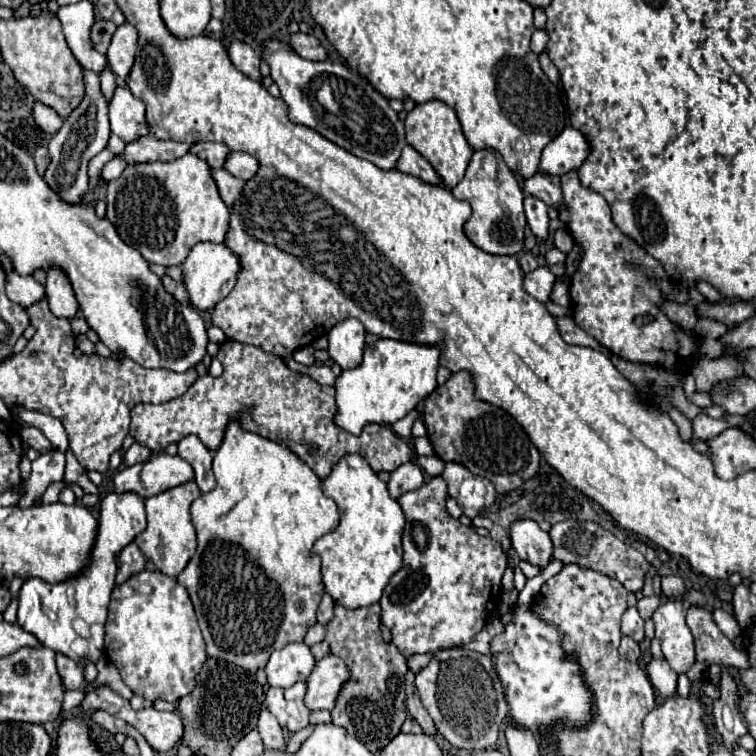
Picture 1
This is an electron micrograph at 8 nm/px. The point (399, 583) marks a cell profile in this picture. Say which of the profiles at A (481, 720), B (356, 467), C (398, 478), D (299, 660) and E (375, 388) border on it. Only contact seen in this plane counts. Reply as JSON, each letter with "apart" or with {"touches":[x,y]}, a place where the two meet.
{"A":{"touches":[447,648]},"B":{"touches":[402,550]},"C":{"touches":[411,490]},"D":"apart","E":"apart"}

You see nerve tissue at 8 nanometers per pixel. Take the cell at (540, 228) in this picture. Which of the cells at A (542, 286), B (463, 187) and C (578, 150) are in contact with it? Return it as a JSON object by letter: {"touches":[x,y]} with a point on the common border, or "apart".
{"A":"apart","B":{"touches":[524,212]},"C":"apart"}

